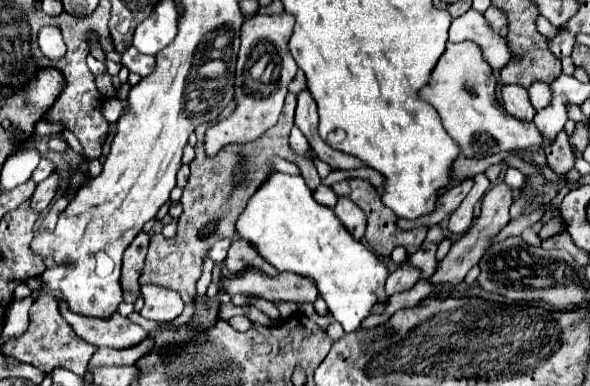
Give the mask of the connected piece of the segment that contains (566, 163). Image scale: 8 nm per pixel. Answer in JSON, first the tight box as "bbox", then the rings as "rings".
{"bbox":[544,131,574,175],"rings":[[[564,131],[558,133],[558,137],[554,139],[554,143],[548,145],[544,151],[546,151],[548,167],[550,167],[556,175],[564,175],[564,173],[568,173],[568,171],[574,167],[574,153],[572,153],[572,149],[570,149],[568,135],[566,135]]]}

